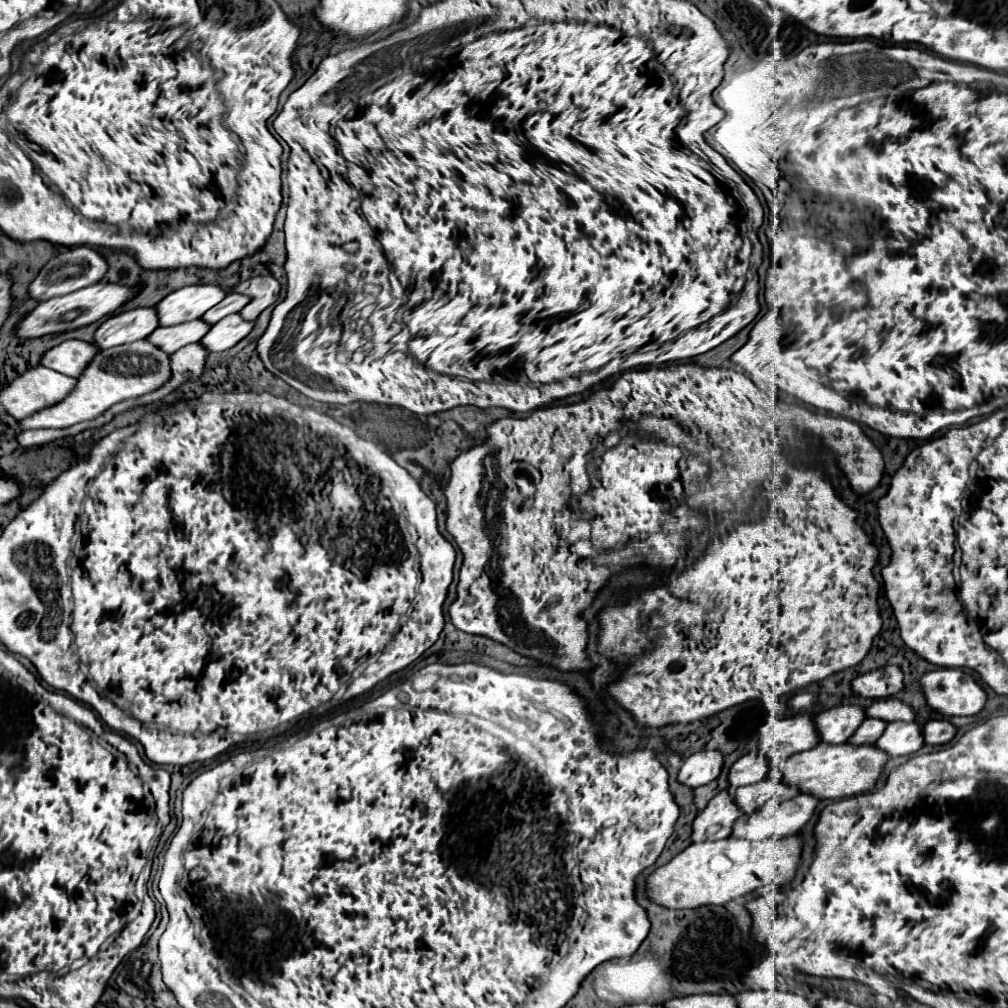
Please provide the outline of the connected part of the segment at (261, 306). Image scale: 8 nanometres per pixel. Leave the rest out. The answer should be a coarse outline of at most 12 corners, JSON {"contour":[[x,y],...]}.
{"contour":[[255,276],[233,292],[251,296],[241,310],[245,320],[255,320],[277,302],[281,284],[273,276]]}

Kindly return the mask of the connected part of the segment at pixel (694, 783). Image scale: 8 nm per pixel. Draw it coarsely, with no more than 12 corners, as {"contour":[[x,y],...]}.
{"contour":[[701,750],[685,760],[679,782],[699,788],[723,768],[721,750]]}

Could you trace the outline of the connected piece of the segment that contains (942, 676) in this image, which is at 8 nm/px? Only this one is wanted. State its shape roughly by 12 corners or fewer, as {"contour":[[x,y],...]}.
{"contour":[[963,670],[921,678],[927,704],[945,716],[973,716],[985,690]]}

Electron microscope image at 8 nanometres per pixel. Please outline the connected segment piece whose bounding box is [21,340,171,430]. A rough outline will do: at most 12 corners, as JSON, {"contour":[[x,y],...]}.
{"contour":[[149,340],[101,350],[23,430],[69,428],[171,380]]}

